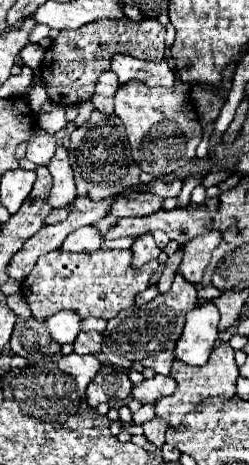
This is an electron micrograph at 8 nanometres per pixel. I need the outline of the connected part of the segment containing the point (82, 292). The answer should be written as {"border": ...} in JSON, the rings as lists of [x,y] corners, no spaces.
{"border":[[[53,250],[41,256],[23,280],[23,296],[37,320],[51,316],[59,310],[73,310],[81,318],[103,318],[111,320],[121,310],[135,306],[135,296],[149,286],[159,262],[157,258],[143,264],[143,268],[133,268],[131,250],[97,250],[91,254],[75,254],[65,250]]]}

